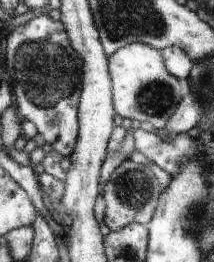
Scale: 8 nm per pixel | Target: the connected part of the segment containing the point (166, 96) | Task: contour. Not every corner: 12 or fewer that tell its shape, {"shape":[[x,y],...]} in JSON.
{"shape":[[140,42],[110,56],[115,114],[161,133],[189,88]]}

